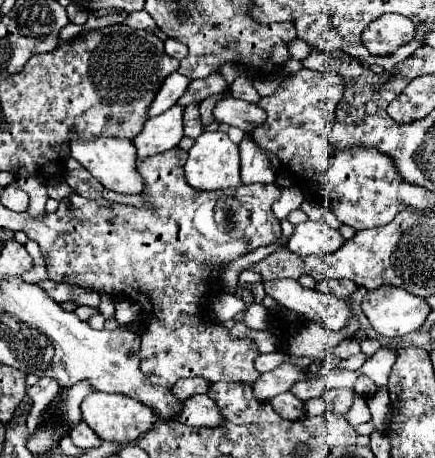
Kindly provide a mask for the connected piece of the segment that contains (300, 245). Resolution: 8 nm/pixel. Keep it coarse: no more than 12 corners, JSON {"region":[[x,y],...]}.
{"region":[[324,221],[296,225],[288,249],[300,257],[330,255],[344,245]]}

